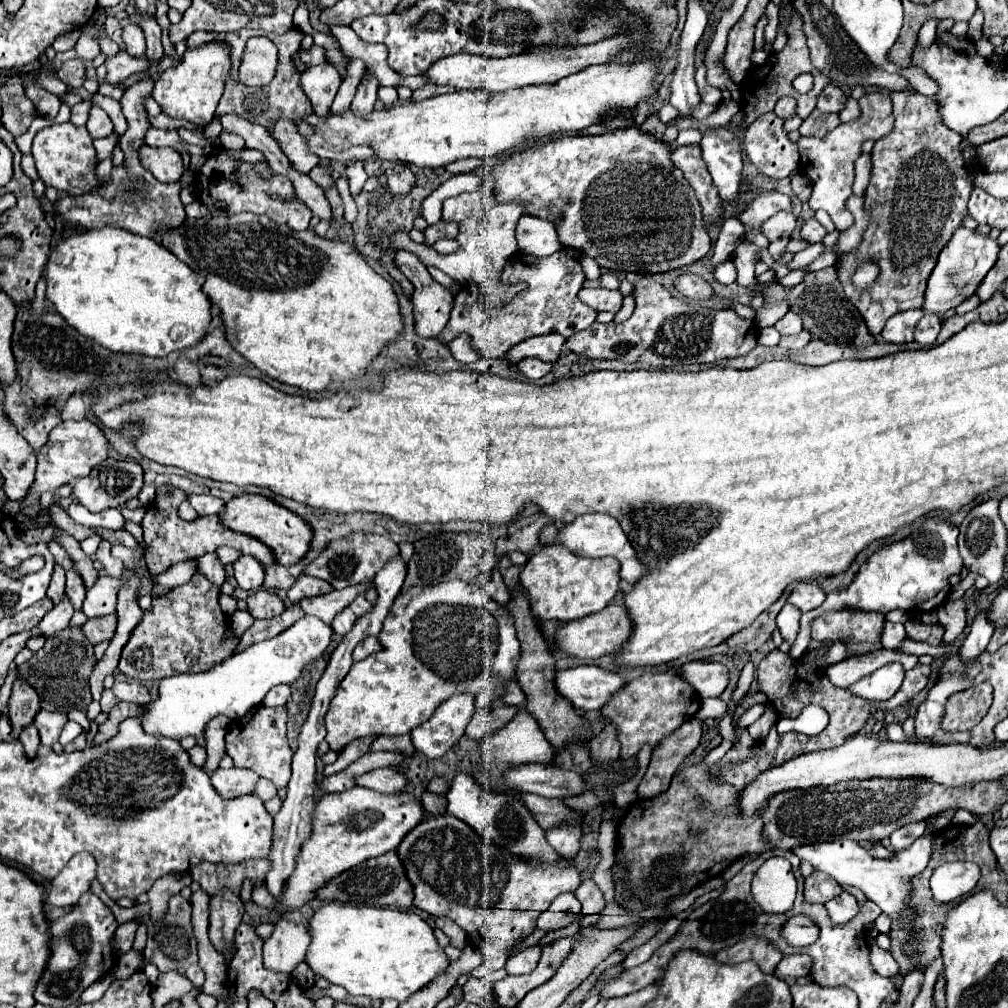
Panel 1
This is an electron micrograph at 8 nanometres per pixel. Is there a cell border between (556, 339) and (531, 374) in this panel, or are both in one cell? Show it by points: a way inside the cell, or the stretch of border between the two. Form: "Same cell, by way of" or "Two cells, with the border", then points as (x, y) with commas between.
Two cells, with the border (517, 365), (521, 361), (524, 361), (526, 358), (539, 358), (540, 360), (553, 363)

